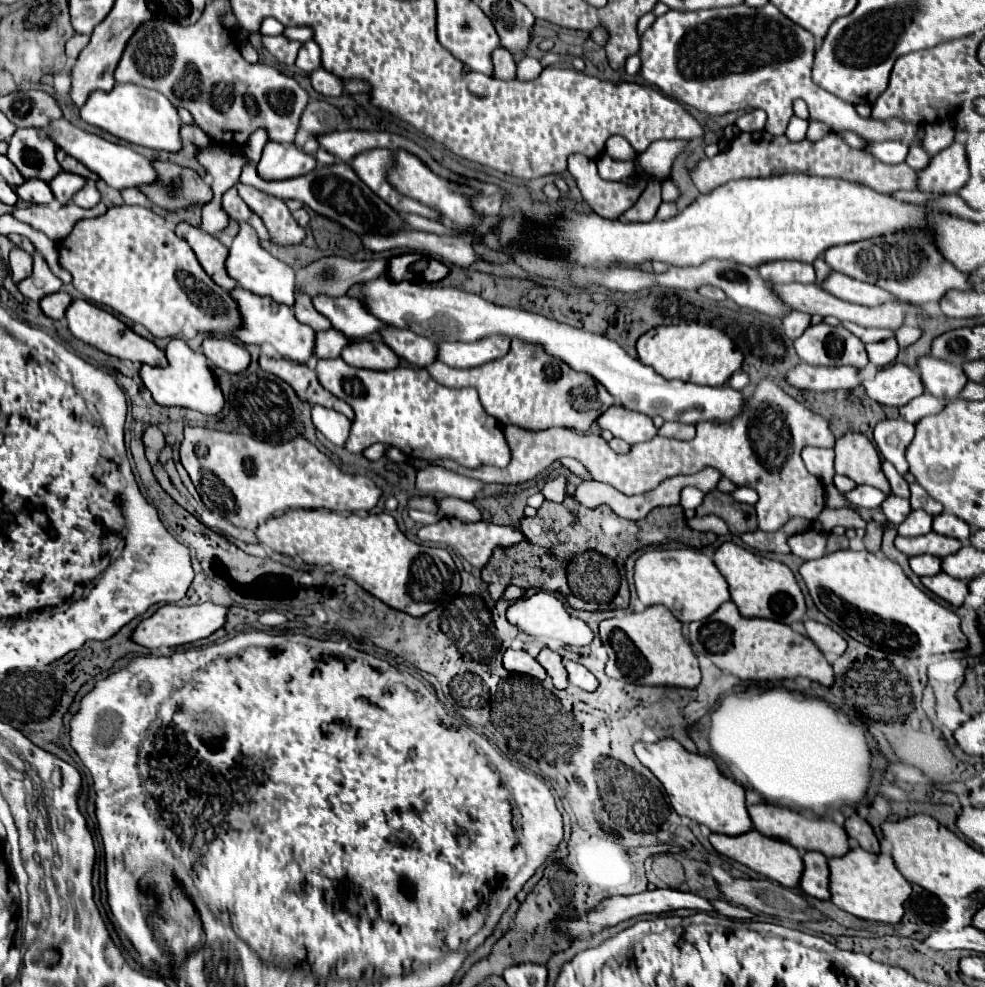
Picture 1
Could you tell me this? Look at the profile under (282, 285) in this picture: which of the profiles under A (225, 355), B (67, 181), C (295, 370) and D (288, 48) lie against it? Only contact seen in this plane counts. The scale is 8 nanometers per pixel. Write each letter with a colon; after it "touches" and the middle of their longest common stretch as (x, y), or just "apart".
A: apart
B: apart
C: apart
D: apart

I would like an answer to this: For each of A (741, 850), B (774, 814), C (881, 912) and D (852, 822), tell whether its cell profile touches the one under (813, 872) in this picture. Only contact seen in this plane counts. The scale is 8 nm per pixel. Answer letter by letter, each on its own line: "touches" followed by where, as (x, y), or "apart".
A: touches (802, 870)
B: touches (817, 851)
C: touches (829, 878)
D: apart

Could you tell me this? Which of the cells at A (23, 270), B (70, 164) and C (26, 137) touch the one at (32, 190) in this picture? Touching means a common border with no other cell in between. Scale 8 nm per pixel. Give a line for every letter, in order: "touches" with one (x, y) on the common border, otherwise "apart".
A: apart
B: apart
C: touches (38, 179)

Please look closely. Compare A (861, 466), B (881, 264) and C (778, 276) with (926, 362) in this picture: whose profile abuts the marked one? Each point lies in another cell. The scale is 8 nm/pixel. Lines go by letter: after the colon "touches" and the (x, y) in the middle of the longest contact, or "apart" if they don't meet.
A: apart
B: apart
C: apart

